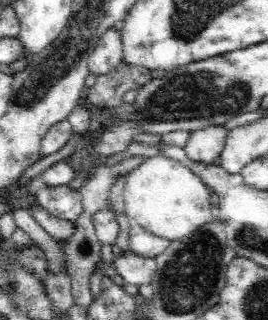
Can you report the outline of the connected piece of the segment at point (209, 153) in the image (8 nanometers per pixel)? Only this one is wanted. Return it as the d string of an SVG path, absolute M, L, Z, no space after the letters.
M213 125L192 131L183 147L184 151L196 163L213 164L226 146L228 132L230 131L223 125Z

